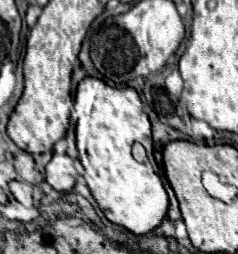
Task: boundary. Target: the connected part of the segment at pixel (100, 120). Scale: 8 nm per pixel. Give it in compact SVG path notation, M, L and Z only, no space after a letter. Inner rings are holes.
M84 77L74 95L72 121L76 123L78 158L86 169L84 179L108 221L136 235L144 235L158 227L168 211L168 195L154 157L150 121L138 93L130 87L110 87L100 79ZM136 141L146 147L146 163L138 163L132 157L132 145Z

